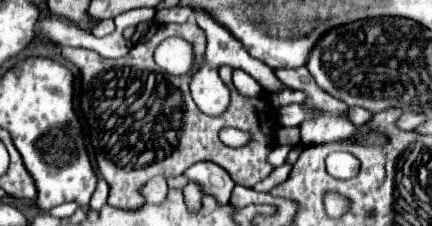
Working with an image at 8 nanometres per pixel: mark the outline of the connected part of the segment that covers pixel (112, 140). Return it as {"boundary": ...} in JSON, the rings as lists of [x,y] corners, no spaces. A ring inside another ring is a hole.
{"boundary":[[[196,22],[162,24],[150,40],[138,42],[126,56],[116,60],[102,58],[100,54],[84,48],[62,48],[62,58],[70,60],[70,64],[80,72],[78,108],[80,116],[88,122],[98,172],[110,186],[108,204],[120,210],[138,210],[146,204],[140,190],[150,178],[160,174],[166,178],[180,176],[188,166],[202,160],[220,164],[230,172],[236,184],[250,188],[274,170],[274,166],[268,164],[268,156],[274,148],[278,114],[274,114],[270,102],[242,96],[232,84],[232,68],[224,66],[220,68],[220,76],[222,80],[228,80],[226,84],[232,92],[230,108],[216,118],[202,114],[188,90],[190,74],[168,76],[168,72],[160,72],[160,68],[156,68],[154,48],[170,36],[190,40],[194,48],[194,66],[198,66],[206,48],[206,36]],[[178,112],[182,112],[182,116],[178,116]],[[230,126],[248,132],[252,136],[250,142],[240,148],[224,146],[218,132]],[[134,128],[138,128],[138,132],[132,132]]]}

